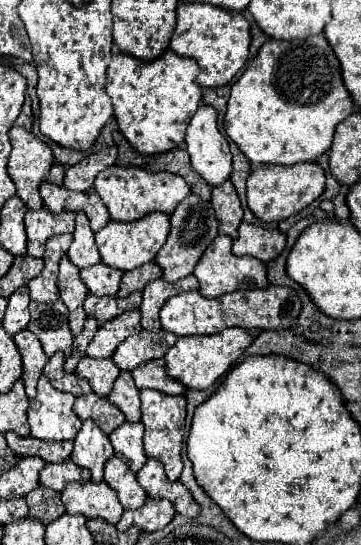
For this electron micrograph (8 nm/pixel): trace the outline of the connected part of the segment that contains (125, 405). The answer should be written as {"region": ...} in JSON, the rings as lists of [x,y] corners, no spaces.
{"region":[[[121,371],[113,391],[109,393],[109,401],[117,405],[127,421],[139,421],[141,419],[141,401],[139,401],[139,389],[133,383],[133,377],[129,371]]]}

